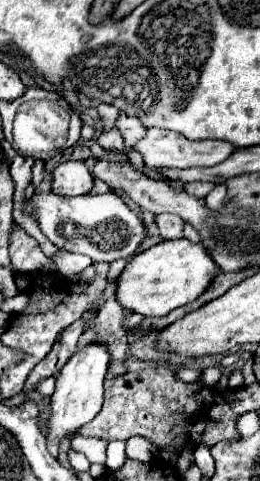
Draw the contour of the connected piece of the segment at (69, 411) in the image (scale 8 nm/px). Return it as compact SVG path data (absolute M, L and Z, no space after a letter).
M88 344L88 346L82 346L60 370L60 376L56 376L56 390L50 398L50 418L46 424L48 426L46 444L52 456L58 456L58 446L64 436L78 432L78 428L88 424L100 412L106 368L108 368L106 348L100 344Z

